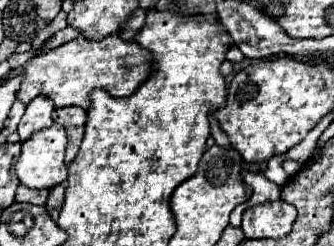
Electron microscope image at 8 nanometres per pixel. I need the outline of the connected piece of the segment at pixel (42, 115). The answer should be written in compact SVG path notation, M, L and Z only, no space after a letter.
M37 96L35 100L31 100L31 104L27 104L27 110L25 110L25 114L19 122L19 128L17 128L21 142L25 142L33 132L51 126L53 124L53 118L51 118L53 110L55 110L55 106L45 96Z

